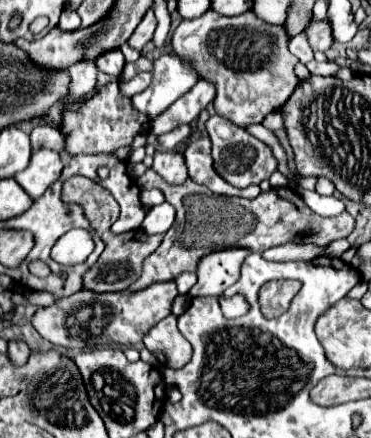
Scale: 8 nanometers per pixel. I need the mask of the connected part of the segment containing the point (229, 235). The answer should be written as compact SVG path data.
M147 169L147 173L137 179L137 185L141 189L157 187L163 191L165 201L175 207L177 215L171 231L167 231L163 237L163 243L143 261L143 273L135 283L131 283L129 291L141 291L151 283L173 281L183 271L195 271L199 259L215 251L245 247L253 253L261 253L269 247L299 241L327 247L331 241L347 237L355 227L355 219L349 213L341 213L337 217L317 215L291 187L269 189L259 193L255 199L227 197L215 195L191 179L187 179L183 185L169 185L153 169Z

